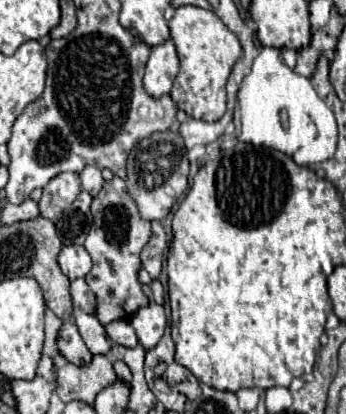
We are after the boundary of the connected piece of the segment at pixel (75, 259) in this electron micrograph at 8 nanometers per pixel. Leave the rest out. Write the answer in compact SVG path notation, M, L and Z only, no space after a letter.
M65 245L57 257L61 271L69 277L69 279L77 279L77 277L85 277L91 271L91 257L85 251L85 247L81 245Z

